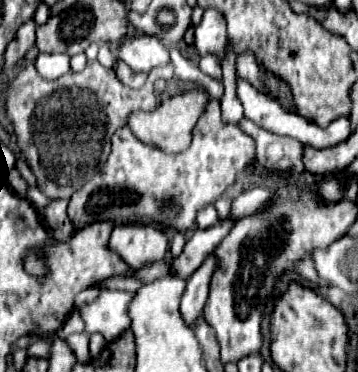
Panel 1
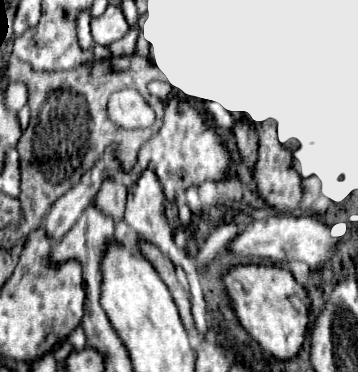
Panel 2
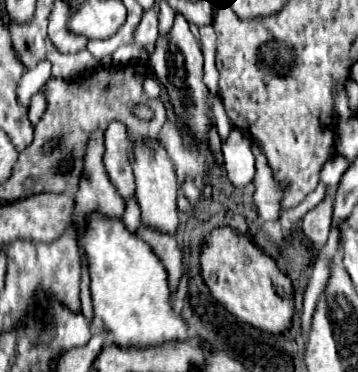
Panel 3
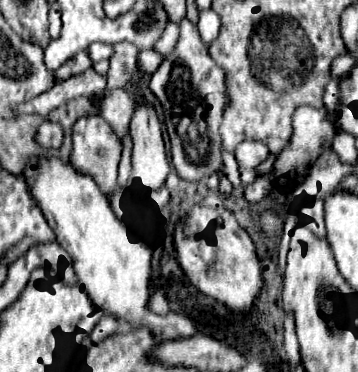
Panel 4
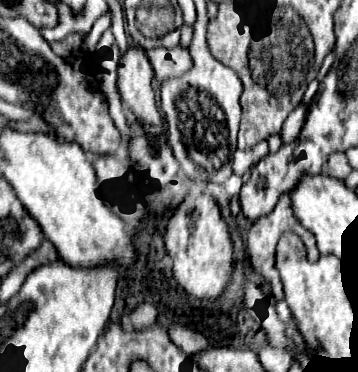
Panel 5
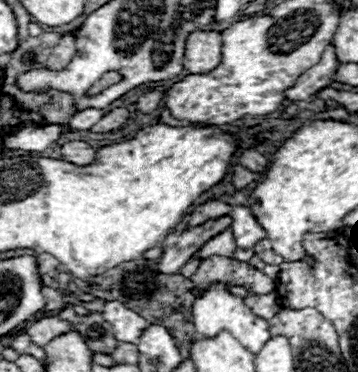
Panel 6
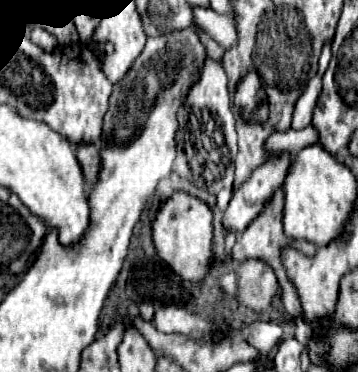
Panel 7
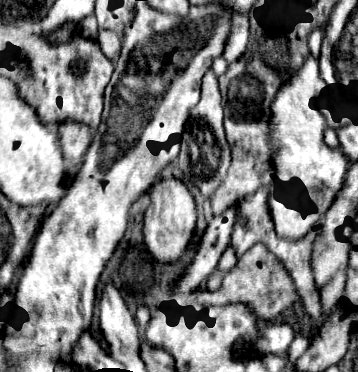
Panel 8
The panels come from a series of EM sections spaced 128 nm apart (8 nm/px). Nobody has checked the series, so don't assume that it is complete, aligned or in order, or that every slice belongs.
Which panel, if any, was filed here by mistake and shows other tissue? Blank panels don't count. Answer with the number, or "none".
6

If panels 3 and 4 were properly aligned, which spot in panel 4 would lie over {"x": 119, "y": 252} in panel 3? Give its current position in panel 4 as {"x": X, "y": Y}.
{"x": 109, "y": 247}

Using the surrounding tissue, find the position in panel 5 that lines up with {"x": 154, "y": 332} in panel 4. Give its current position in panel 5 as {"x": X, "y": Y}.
{"x": 153, "y": 336}

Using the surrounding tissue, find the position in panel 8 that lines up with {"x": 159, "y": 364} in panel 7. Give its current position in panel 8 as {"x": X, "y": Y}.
{"x": 156, "y": 365}

